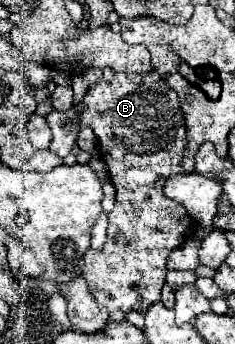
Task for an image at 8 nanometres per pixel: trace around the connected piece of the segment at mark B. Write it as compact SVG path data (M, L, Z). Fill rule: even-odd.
M156 71L148 73L114 73L112 81L96 81L88 87L84 99L78 105L72 105L68 111L52 111L48 117L48 125L52 129L52 143L50 151L58 157L66 157L70 149L74 147L74 139L78 131L88 125L92 127L94 135L98 137L98 153L104 159L110 179L116 187L116 203L112 213L108 215L108 239L100 251L86 251L84 255L84 271L82 277L88 283L90 293L94 299L104 305L110 313L112 321L124 321L124 315L128 311L140 311L152 305L154 301L160 301L160 291L166 281L166 261L170 253L182 245L186 239L194 237L198 225L190 219L186 207L170 197L166 197L164 179L168 173L184 173L182 159L186 151L186 123L180 109L178 95L170 89L170 85L158 75ZM74 117L78 117L76 125L70 123Z

